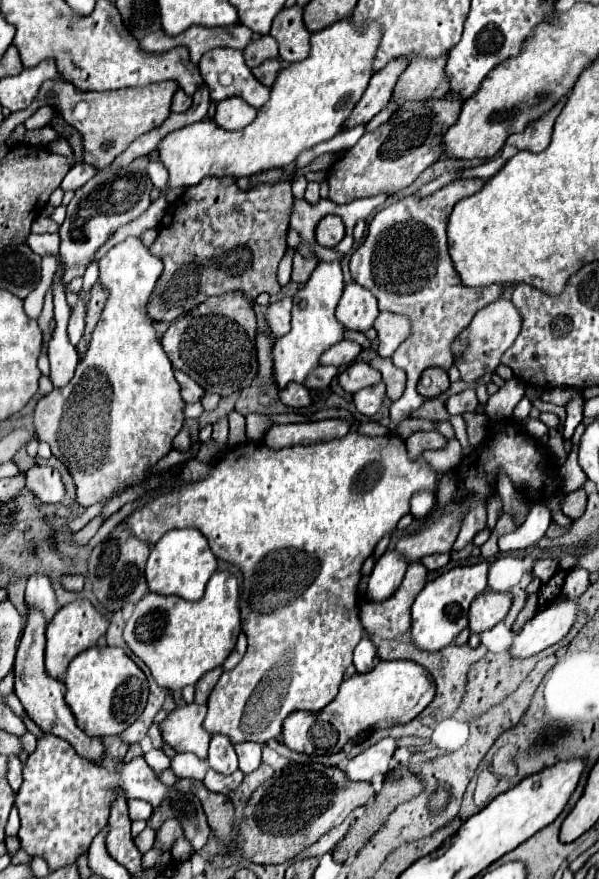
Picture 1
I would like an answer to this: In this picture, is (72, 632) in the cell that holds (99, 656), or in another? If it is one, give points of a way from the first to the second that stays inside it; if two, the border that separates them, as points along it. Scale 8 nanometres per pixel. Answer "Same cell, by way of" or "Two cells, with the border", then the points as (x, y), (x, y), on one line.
Two cells, with the border (62, 677), (67, 671), (70, 661), (76, 655), (100, 643)

